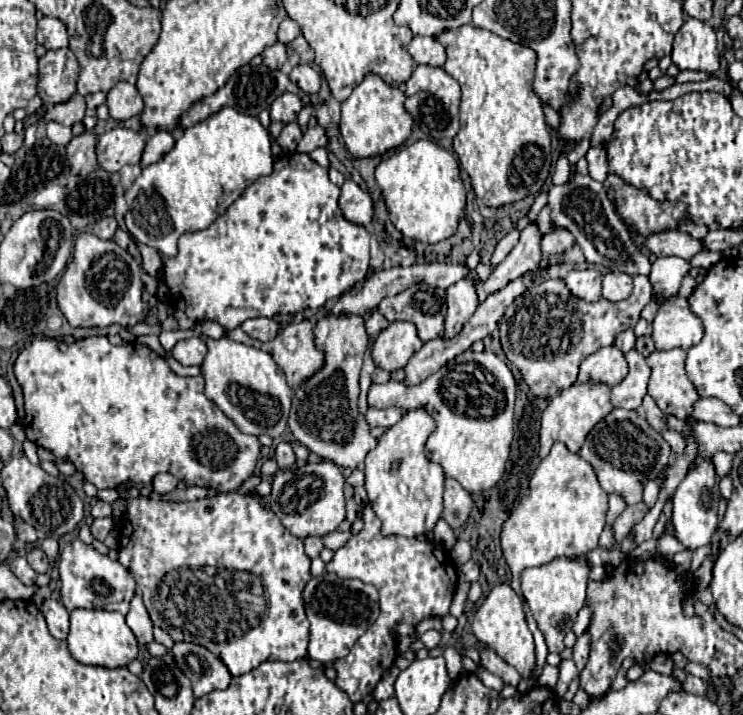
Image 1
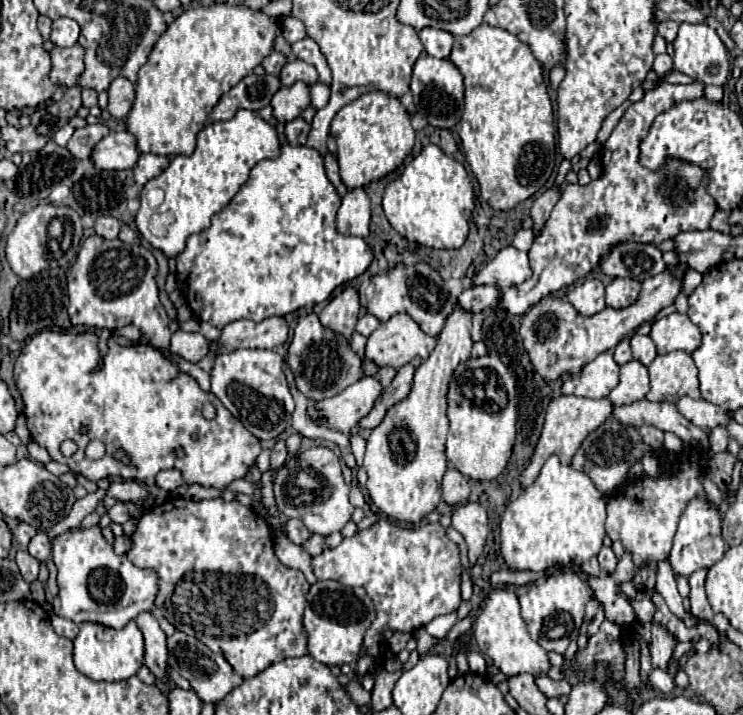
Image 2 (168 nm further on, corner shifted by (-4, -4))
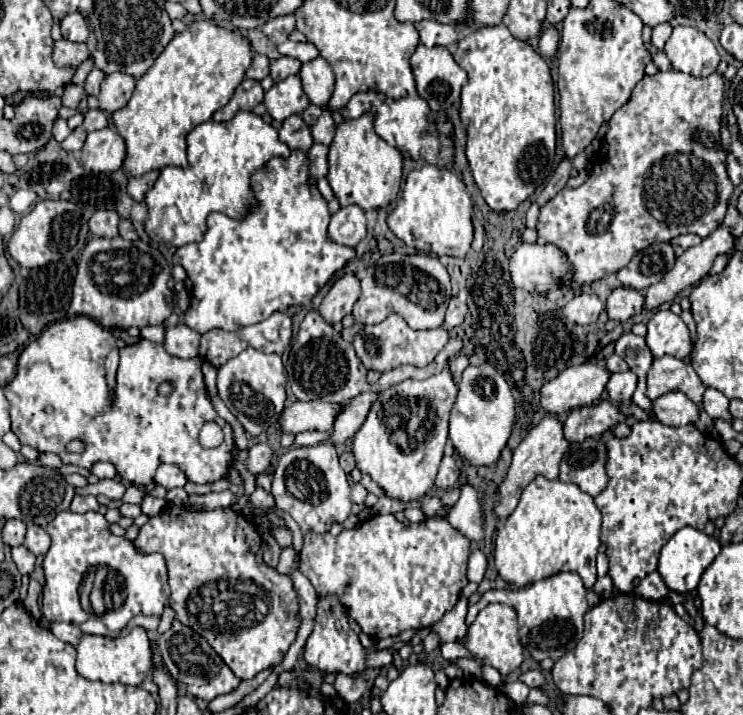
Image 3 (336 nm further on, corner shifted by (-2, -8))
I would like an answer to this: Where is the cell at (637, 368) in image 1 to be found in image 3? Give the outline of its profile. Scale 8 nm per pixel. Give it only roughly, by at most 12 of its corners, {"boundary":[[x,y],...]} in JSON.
{"boundary":[[632,370],[612,374],[606,390],[612,402],[630,404],[638,384]]}

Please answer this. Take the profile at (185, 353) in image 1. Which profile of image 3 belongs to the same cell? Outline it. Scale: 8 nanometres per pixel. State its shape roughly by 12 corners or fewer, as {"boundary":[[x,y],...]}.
{"boundary":[[186,324],[166,330],[164,348],[178,358],[198,358],[200,334]]}

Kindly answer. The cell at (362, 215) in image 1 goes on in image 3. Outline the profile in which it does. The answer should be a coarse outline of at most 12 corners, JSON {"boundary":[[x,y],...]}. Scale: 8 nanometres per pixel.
{"boundary":[[360,206],[340,208],[328,226],[328,238],[356,246],[366,236]]}

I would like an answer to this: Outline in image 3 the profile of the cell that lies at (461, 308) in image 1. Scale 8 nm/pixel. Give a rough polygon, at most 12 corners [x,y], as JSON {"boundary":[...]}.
{"boundary":[[448,366],[380,392],[352,448],[398,502],[422,500],[448,440]]}

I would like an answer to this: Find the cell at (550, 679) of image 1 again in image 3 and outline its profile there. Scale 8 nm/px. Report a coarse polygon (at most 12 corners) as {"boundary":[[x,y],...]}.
{"boundary":[[488,604],[464,644],[510,674],[524,662],[516,610]]}

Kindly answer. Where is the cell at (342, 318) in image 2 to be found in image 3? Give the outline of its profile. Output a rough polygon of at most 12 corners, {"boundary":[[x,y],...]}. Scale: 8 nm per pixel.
{"boundary":[[342,274],[318,312],[328,324],[352,314],[360,296],[354,274]]}

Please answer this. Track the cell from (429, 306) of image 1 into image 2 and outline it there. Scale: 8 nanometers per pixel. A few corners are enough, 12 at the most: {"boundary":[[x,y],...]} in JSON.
{"boundary":[[428,262],[362,282],[360,306],[386,322],[406,312],[430,336],[454,310]]}

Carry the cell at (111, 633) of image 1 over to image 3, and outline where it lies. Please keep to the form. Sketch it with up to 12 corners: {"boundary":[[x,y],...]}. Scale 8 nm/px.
{"boundary":[[144,628],[120,638],[84,634],[76,672],[138,686],[150,674]]}

